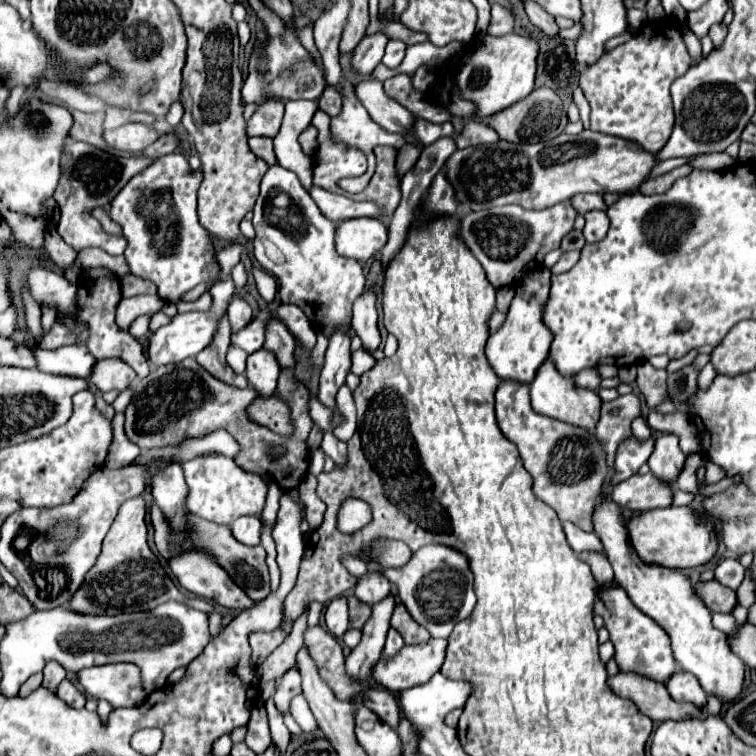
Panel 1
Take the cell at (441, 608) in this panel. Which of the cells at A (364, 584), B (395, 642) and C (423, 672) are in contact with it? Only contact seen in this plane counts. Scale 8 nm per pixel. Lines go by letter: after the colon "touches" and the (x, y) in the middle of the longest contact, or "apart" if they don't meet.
A: touches (384, 577)
B: apart
C: touches (439, 637)

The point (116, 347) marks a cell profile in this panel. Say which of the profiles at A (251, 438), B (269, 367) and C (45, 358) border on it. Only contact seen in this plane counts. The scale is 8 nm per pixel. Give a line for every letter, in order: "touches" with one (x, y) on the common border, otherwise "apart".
A: touches (146, 376)
B: apart
C: touches (56, 348)

